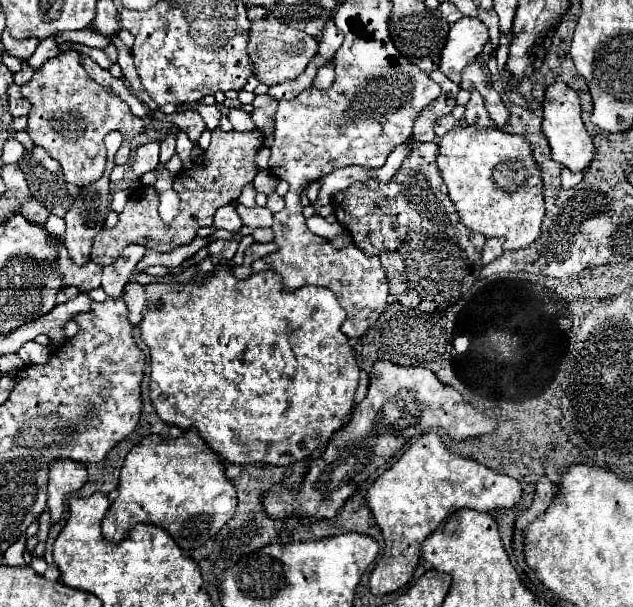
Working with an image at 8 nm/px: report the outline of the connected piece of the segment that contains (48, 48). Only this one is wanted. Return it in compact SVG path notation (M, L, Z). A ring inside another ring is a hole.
M52 37L42 39L40 45L38 45L38 49L34 51L34 55L28 59L28 67L36 71L38 67L42 67L42 63L44 63L46 59L52 59L54 55L58 55L58 45L52 43Z

